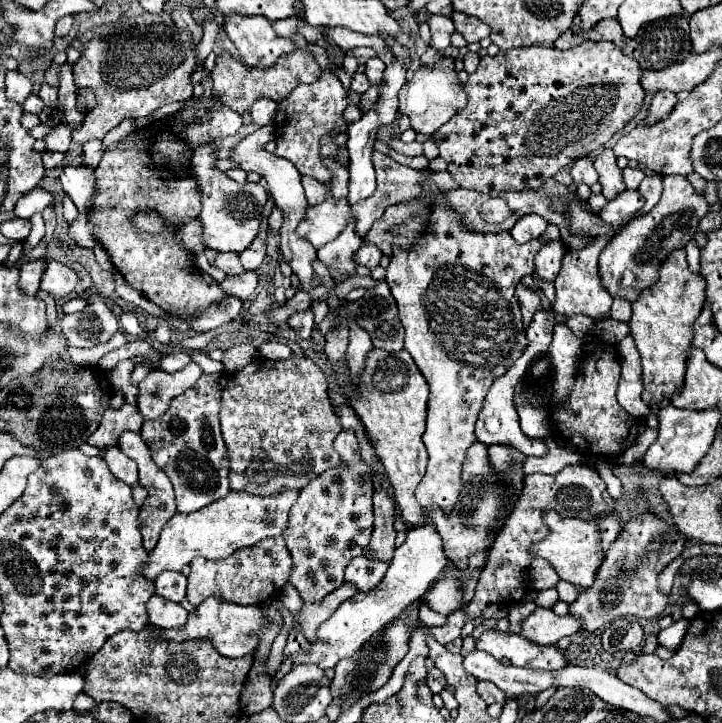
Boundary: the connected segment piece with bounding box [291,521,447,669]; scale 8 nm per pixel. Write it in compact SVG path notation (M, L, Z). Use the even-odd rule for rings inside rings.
M425 521L421 527L413 527L411 531L407 531L405 543L395 549L395 557L389 563L389 569L381 579L381 583L371 591L355 593L353 599L341 603L339 609L327 621L321 623L321 627L317 629L317 639L311 643L307 653L291 655L293 663L295 665L317 663L321 669L329 669L335 667L341 659L351 657L371 639L375 631L379 631L385 623L397 617L415 599L423 597L423 593L437 579L437 575L443 571L445 565L447 555L443 551L443 543L435 527L429 521Z

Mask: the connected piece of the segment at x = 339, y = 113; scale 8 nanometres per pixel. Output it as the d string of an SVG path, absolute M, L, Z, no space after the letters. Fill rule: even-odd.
M325 71L317 83L313 85L301 85L297 87L287 99L283 99L277 107L277 149L275 153L279 157L289 159L301 175L309 175L317 181L331 179L329 169L321 163L321 153L319 153L319 139L327 135L329 131L347 131L345 121L343 121L343 111L347 107L347 91L343 89L341 81L335 77L333 71Z

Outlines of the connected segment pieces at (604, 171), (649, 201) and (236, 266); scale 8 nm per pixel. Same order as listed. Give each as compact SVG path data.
M605 149L597 159L595 159L595 169L599 173L599 183L603 185L603 195L611 201L619 193L625 191L621 169L615 163L615 155L611 149Z
M651 175L651 177L643 179L643 183L639 185L639 193L645 199L645 207L639 211L639 215L645 215L647 211L651 211L657 205L657 201L661 197L661 189L663 189L661 187L661 175Z
M219 253L213 259L211 265L217 267L217 269L221 269L221 271L225 271L227 275L237 275L237 273L243 271L243 267L241 267L241 263L237 259L237 253Z

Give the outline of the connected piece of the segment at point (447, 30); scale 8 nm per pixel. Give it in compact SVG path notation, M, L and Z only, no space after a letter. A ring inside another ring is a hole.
M429 17L429 27L431 27L431 47L437 51L443 51L449 47L449 37L451 37L451 19L447 17Z

